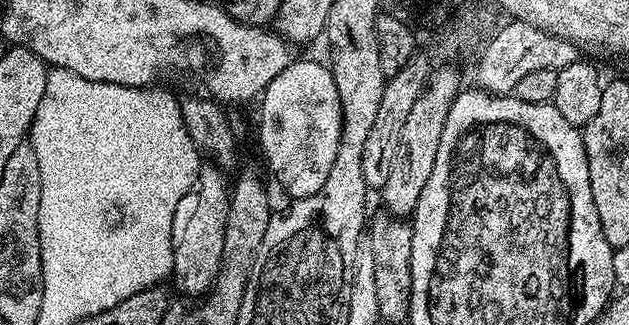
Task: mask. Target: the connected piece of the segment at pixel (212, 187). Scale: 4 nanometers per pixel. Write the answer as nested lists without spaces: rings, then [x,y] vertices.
[[[212,163],[202,164],[195,183],[179,199],[173,216],[173,264],[171,281],[174,281],[189,299],[208,293],[221,266],[223,235],[227,227],[230,186],[225,185],[226,174]]]

